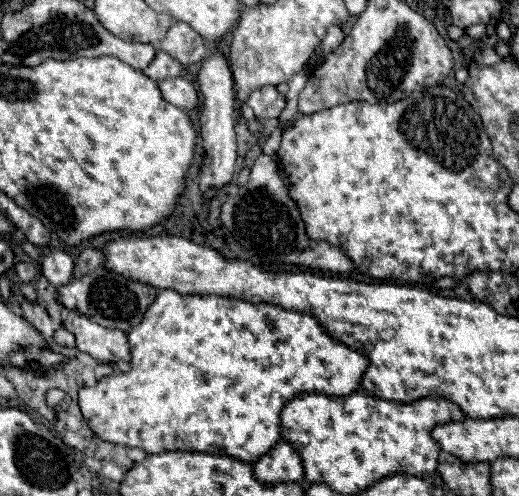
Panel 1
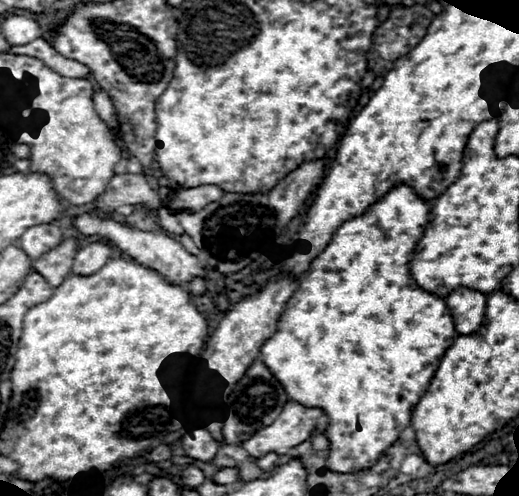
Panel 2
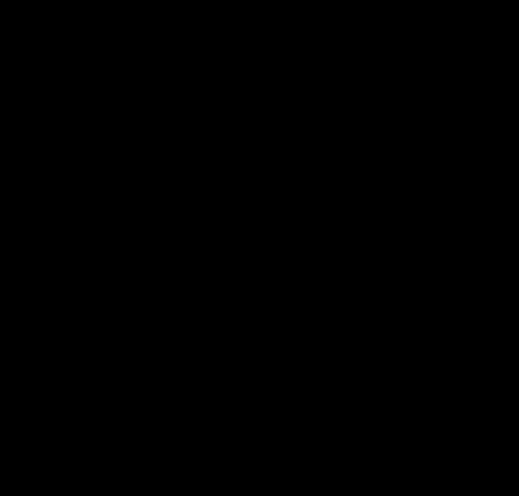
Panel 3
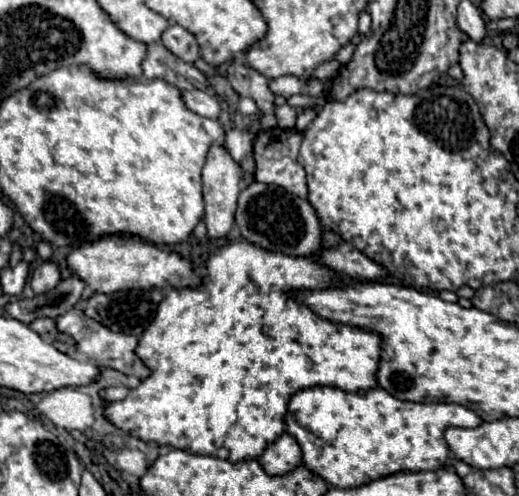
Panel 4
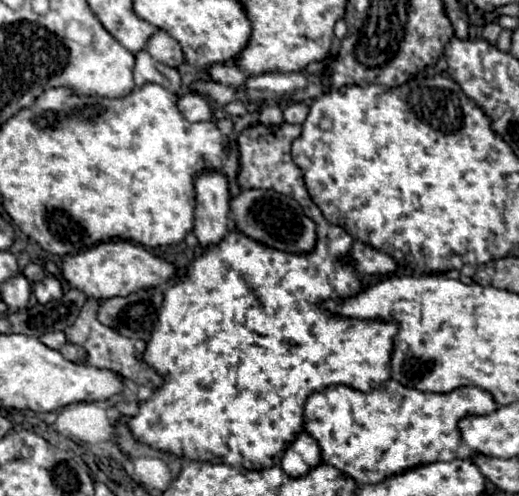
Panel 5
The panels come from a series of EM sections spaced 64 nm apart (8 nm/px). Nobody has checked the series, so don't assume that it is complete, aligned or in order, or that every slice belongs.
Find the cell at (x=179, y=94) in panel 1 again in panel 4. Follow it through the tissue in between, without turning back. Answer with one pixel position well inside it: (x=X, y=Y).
(x=200, y=102)

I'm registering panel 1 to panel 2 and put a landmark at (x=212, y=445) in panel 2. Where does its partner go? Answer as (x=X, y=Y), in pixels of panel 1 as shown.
(x=59, y=279)

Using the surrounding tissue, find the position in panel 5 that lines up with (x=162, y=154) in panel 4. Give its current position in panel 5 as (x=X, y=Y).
(x=151, y=158)

